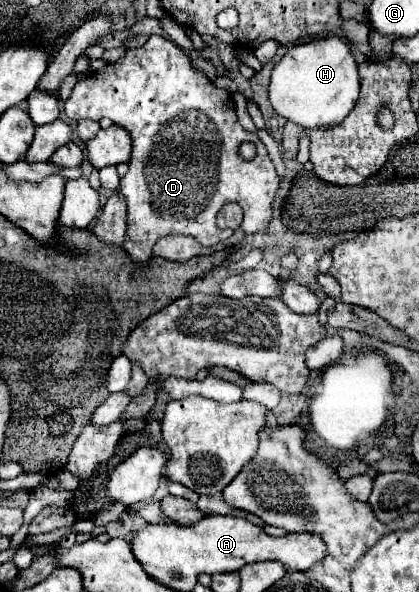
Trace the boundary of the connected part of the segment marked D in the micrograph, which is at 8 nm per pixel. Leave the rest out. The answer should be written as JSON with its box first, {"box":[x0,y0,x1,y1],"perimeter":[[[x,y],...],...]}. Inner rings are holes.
{"box":[65,34,279,262],"perimeter":[[[151,34],[143,46],[127,48],[127,54],[119,62],[107,64],[103,70],[81,80],[65,102],[65,114],[75,122],[85,118],[97,122],[101,118],[109,118],[123,126],[133,138],[129,172],[121,178],[119,186],[129,206],[129,238],[125,240],[125,252],[133,260],[147,262],[151,258],[155,238],[165,234],[189,234],[207,248],[227,240],[233,232],[219,230],[215,224],[217,212],[227,202],[237,202],[243,208],[245,216],[241,230],[245,234],[255,234],[267,228],[271,220],[271,202],[279,186],[279,176],[267,154],[267,148],[257,134],[245,132],[237,124],[233,96],[227,90],[215,88],[207,74],[193,66],[189,54],[171,40]],[[243,142],[253,142],[257,146],[257,156],[253,160],[243,160],[239,156],[239,144]]]}

